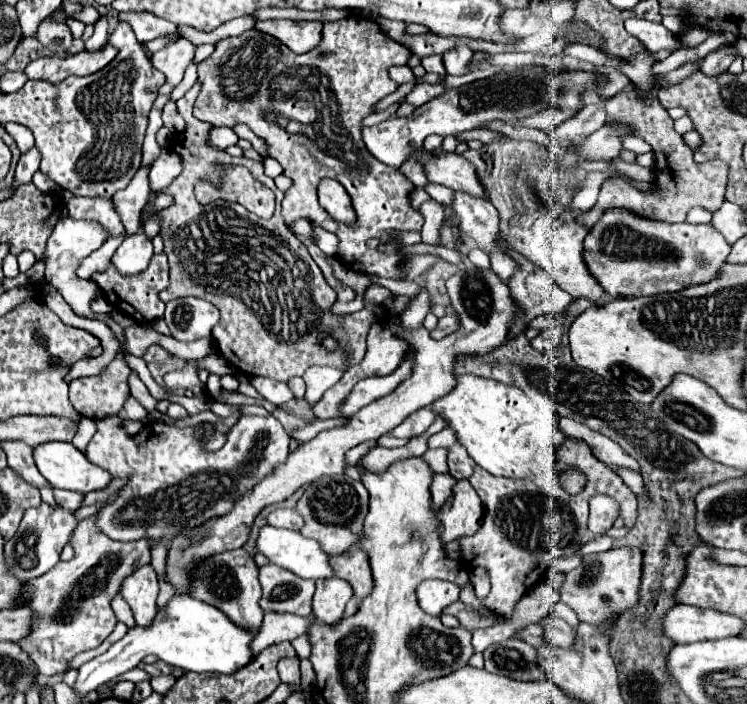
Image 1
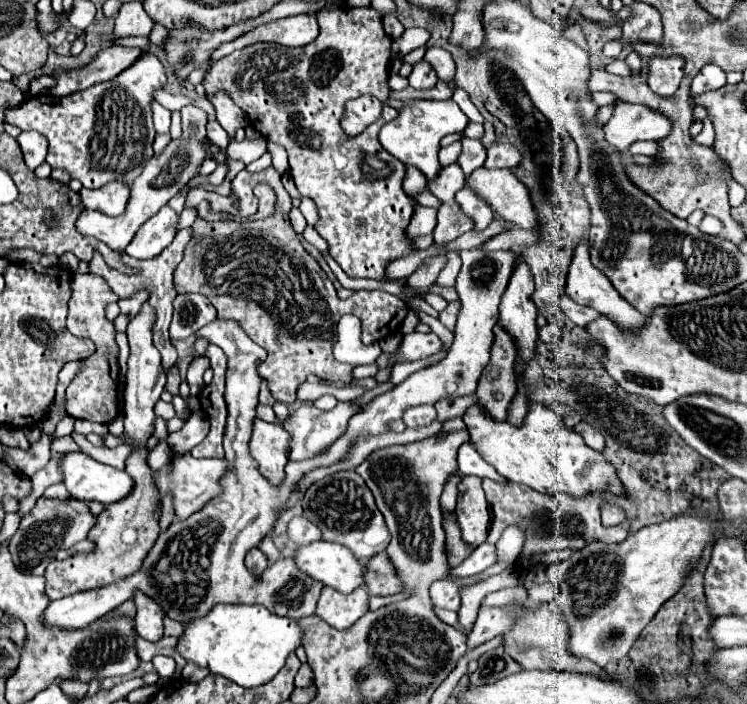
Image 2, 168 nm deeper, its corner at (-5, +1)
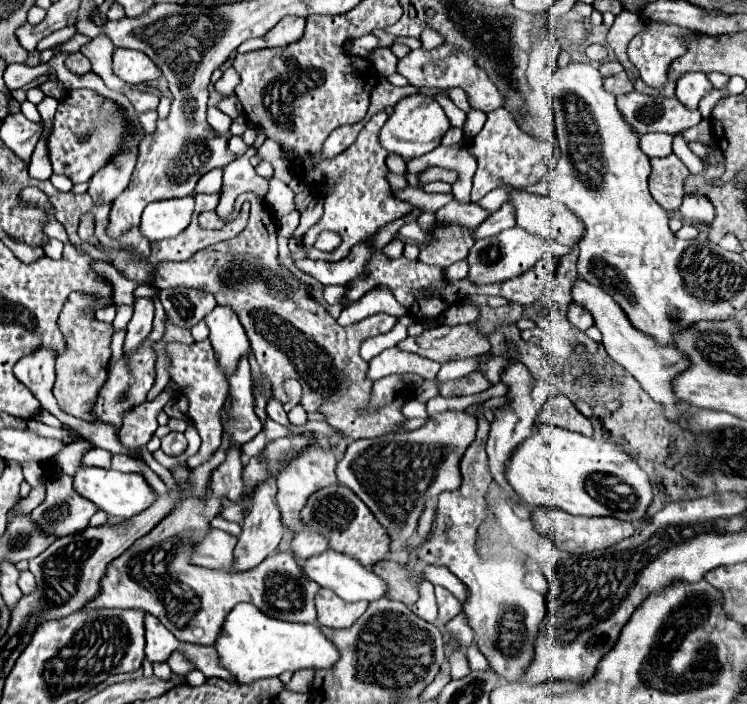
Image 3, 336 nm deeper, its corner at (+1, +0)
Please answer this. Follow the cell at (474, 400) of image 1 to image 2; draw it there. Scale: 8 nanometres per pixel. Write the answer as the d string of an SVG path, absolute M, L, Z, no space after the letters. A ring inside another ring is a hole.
M479 403L469 407L463 419L471 433L471 441L477 447L477 453L511 483L521 483L547 495L585 497L597 491L625 495L625 487L605 455L587 447L583 437L569 429L563 419L555 415L547 405L531 403L521 427L491 419Z

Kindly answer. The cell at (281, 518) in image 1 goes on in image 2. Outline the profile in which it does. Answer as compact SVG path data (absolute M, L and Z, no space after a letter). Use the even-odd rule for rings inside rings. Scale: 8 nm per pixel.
M295 517L295 519L291 519L287 533L289 533L289 539L293 543L297 543L297 545L311 543L311 541L321 541L319 527L315 527L307 517Z

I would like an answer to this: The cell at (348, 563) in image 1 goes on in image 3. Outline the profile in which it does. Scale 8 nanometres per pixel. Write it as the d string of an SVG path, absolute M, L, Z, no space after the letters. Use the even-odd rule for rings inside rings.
M381 560L371 570L387 582L387 598L399 600L403 604L413 604L419 598L417 594L417 582L421 578L419 572L415 572L415 582L411 582L405 566L393 560Z

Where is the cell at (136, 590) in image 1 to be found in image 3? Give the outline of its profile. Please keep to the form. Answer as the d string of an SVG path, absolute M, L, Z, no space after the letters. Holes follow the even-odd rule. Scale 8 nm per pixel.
M145 614L145 654L149 662L165 662L173 650L177 650L179 640L153 616Z

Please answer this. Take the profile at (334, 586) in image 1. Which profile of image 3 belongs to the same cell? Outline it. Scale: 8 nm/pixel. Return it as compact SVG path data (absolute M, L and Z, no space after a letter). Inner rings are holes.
M321 588L315 596L317 622L329 628L349 628L367 608L367 602L345 602L335 592Z

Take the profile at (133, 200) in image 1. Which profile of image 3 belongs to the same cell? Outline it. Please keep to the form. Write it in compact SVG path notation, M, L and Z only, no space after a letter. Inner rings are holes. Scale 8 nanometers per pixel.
M157 112L139 114L137 118L139 118L139 124L141 124L141 128L143 128L143 134L145 134L145 136L149 136L149 134L153 134L153 132L155 132L155 128L157 128Z

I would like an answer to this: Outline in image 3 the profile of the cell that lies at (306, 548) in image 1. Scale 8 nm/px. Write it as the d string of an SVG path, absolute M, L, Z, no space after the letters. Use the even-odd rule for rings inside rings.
M331 548L325 550L325 552L321 552L321 554L311 556L309 560L305 560L303 570L305 570L305 574L307 574L311 580L315 580L315 582L317 582L319 586L323 586L323 588L333 590L333 592L335 592L339 598L343 598L345 602L357 602L357 600L367 600L367 602L371 602L371 600L383 598L385 592L387 592L385 582L383 582L379 576L375 576L375 572L371 572L369 568L365 568L361 562L353 560L351 556L345 556L345 554L335 552L335 550L331 550Z

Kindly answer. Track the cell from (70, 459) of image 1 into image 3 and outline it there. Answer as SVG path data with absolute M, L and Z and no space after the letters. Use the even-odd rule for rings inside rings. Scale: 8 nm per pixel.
M79 466L73 476L73 488L77 490L79 496L91 500L99 510L119 520L143 512L157 498L141 474L125 474L125 472L115 472L111 468L97 468L97 466Z

